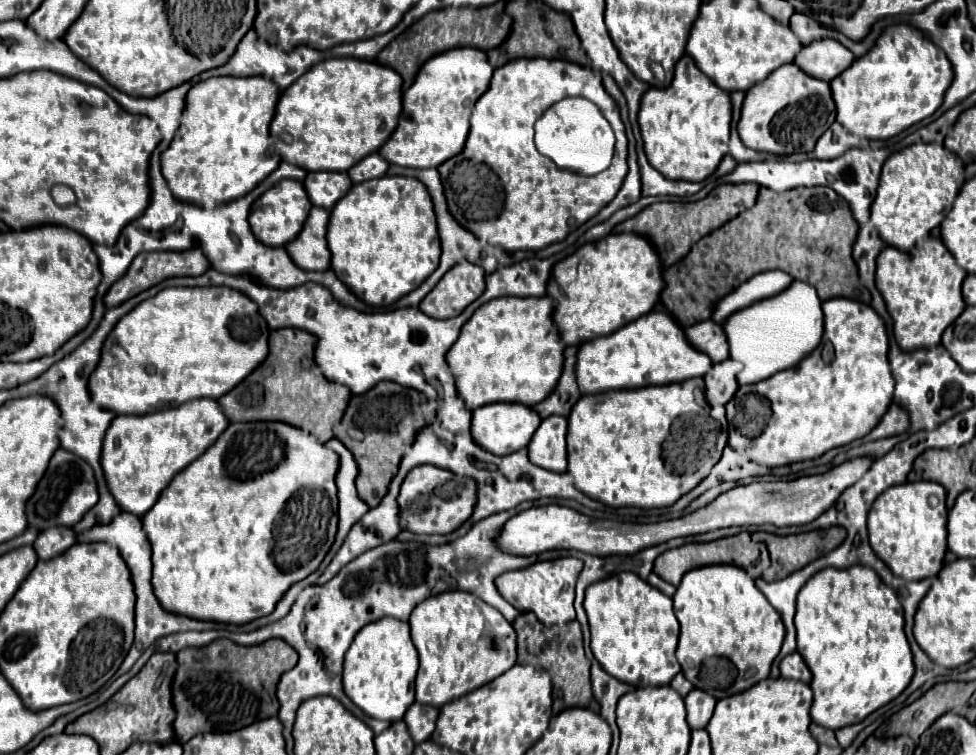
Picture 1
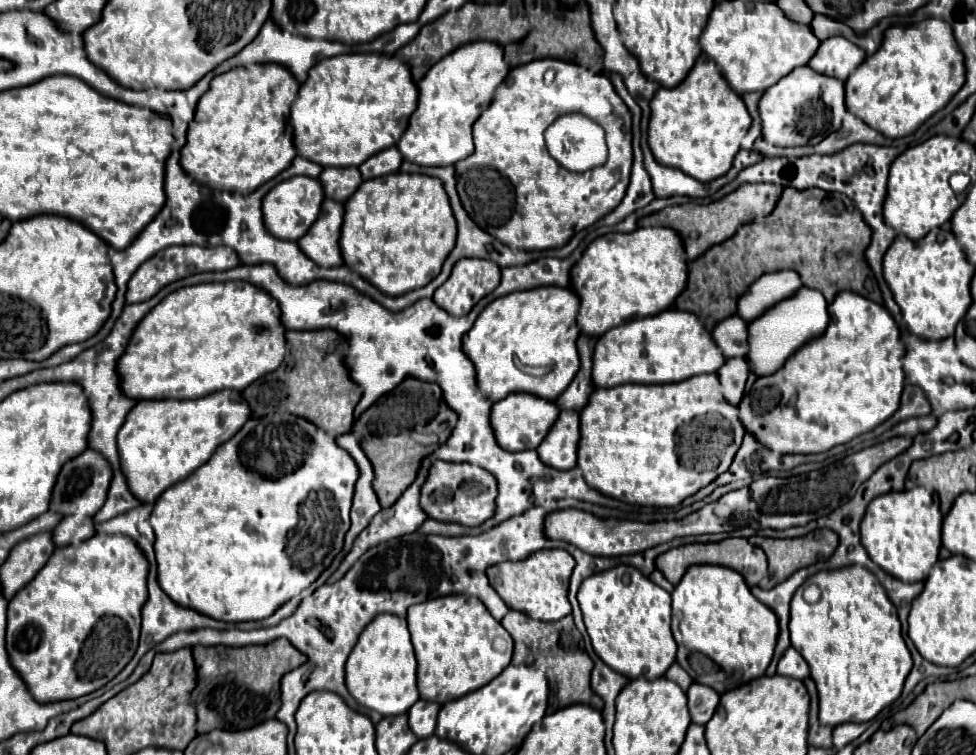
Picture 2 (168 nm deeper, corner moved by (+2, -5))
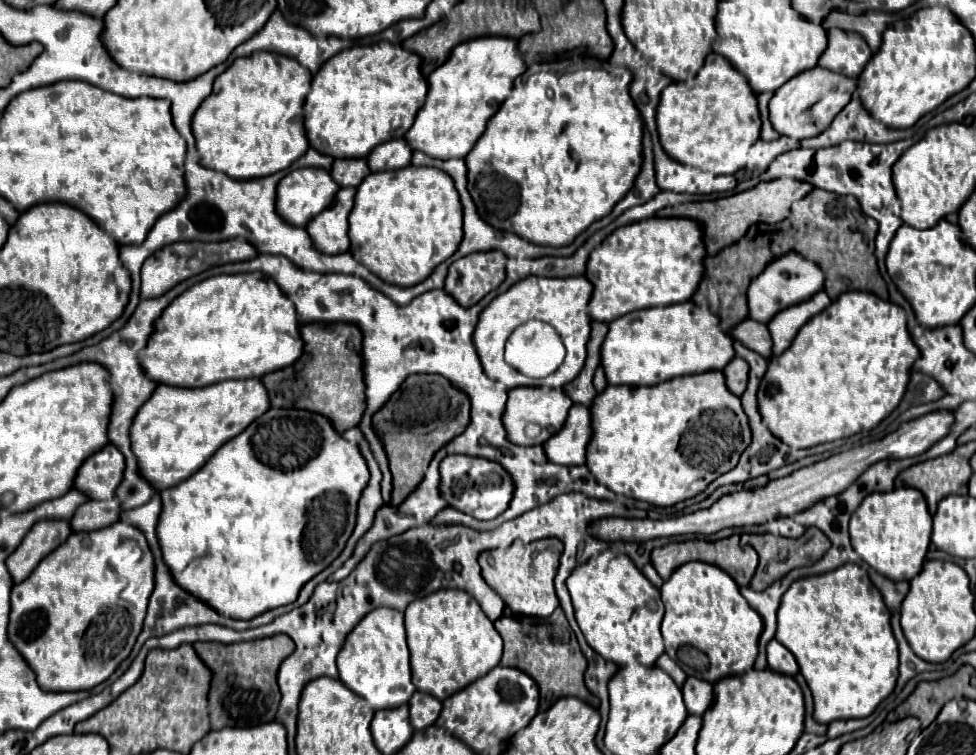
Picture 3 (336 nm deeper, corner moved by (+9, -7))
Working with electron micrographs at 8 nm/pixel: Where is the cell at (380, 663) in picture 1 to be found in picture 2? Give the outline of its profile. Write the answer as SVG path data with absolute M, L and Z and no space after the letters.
M379 614L361 632L355 648L351 650L345 666L345 684L349 694L365 708L381 716L405 714L417 700L417 660L413 654L407 620L393 614Z

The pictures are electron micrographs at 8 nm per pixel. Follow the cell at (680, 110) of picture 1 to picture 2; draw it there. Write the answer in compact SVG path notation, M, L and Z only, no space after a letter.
M701 54L697 58L695 66L689 70L689 74L685 76L685 80L679 86L659 88L657 94L653 96L651 118L649 118L649 128L647 128L647 142L649 142L649 148L655 156L655 160L661 166L679 168L685 174L689 174L691 178L697 178L699 182L711 182L711 180L723 176L731 168L731 162L733 162L735 154L739 152L739 142L745 136L749 124L751 124L751 116L749 116L741 96L729 88L729 84L721 76L717 64L711 58L707 58L705 54Z

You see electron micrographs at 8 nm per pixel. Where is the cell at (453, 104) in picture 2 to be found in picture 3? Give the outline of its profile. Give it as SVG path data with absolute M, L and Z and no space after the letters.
M488 36L458 44L450 58L430 74L426 102L404 138L414 150L422 150L432 158L464 158L484 134L492 114L510 96L514 80L524 72L526 64L518 42L512 38Z

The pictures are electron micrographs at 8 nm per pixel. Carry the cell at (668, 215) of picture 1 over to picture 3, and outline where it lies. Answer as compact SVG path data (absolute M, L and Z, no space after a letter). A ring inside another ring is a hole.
M778 178L778 180L770 180L770 182L760 182L758 186L746 190L746 192L732 194L726 198L668 206L668 208L662 208L658 212L658 216L666 216L666 218L684 216L684 218L694 218L694 220L702 222L704 232L706 232L706 252L712 256L712 254L718 254L722 248L738 242L752 224L782 222L790 214L790 206L794 204L794 200L800 200L802 196L806 196L806 192L812 192L812 190L814 190L814 186L808 182L800 182L796 178ZM718 228L720 228L720 248L718 248Z

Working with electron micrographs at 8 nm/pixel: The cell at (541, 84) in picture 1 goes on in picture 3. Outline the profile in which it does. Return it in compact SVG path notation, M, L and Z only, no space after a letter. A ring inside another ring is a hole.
M588 58L584 62L584 68L572 66L570 60L562 62L544 62L544 64L532 64L516 82L512 96L500 106L500 110L490 118L486 132L482 138L476 142L476 146L470 150L466 156L468 164L468 190L476 202L476 208L480 216L494 228L498 230L510 230L516 232L518 236L540 244L540 246L568 246L574 242L578 234L582 234L590 224L596 220L608 216L612 208L628 194L628 190L634 186L634 180L642 168L642 136L644 136L644 124L642 116L630 96L630 84L634 76L628 72L624 66L614 66L608 60L596 60ZM520 166L526 166L526 180L520 180Z

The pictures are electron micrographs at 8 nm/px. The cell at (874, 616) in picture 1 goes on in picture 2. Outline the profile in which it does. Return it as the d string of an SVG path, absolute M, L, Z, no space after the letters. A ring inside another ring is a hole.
M847 566L839 570L821 570L811 576L791 600L791 620L789 620L791 644L805 658L811 670L811 678L819 690L819 722L825 726L839 726L845 722L869 722L885 706L893 704L903 690L905 678L913 668L911 654L901 636L901 624L897 610L887 598L885 588L877 582L875 574L863 566ZM809 584L821 588L821 598L815 604L803 600L803 590Z

